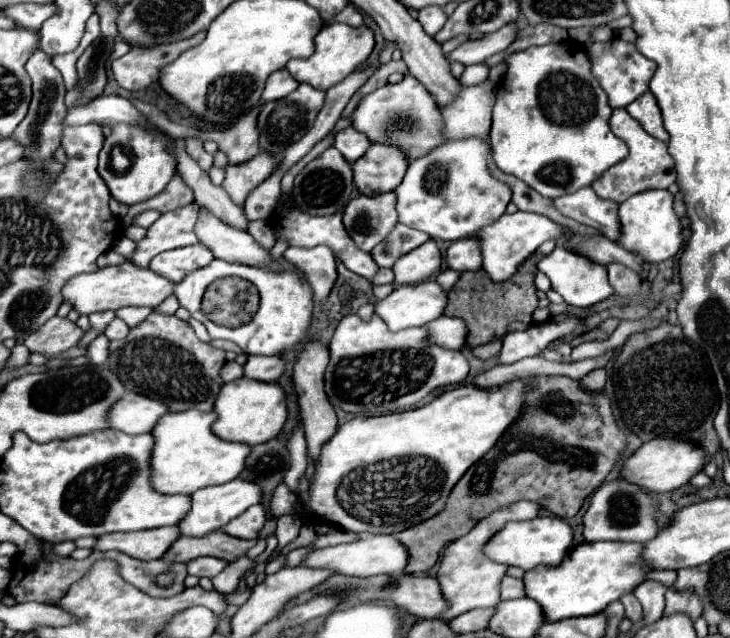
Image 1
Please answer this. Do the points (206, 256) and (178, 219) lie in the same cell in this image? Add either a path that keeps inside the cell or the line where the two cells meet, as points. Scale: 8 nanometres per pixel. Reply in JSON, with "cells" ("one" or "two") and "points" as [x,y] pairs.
{"cells":"two","points":[[149,267],[151,260],[157,254],[161,254],[161,252],[198,243]]}

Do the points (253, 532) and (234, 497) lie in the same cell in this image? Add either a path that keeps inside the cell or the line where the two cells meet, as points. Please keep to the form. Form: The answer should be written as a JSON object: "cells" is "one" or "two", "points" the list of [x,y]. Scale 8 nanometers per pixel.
{"cells":"two","points":[[220,530],[233,518],[245,512],[247,508],[260,503]]}

